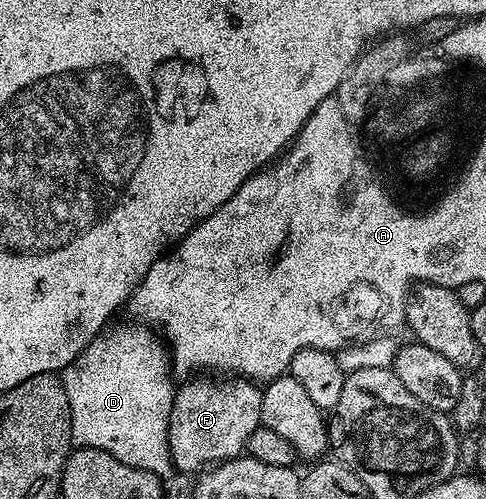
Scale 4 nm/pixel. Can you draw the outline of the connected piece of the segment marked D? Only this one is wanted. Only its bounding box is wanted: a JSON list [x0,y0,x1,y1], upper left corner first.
[60,323,175,477]

